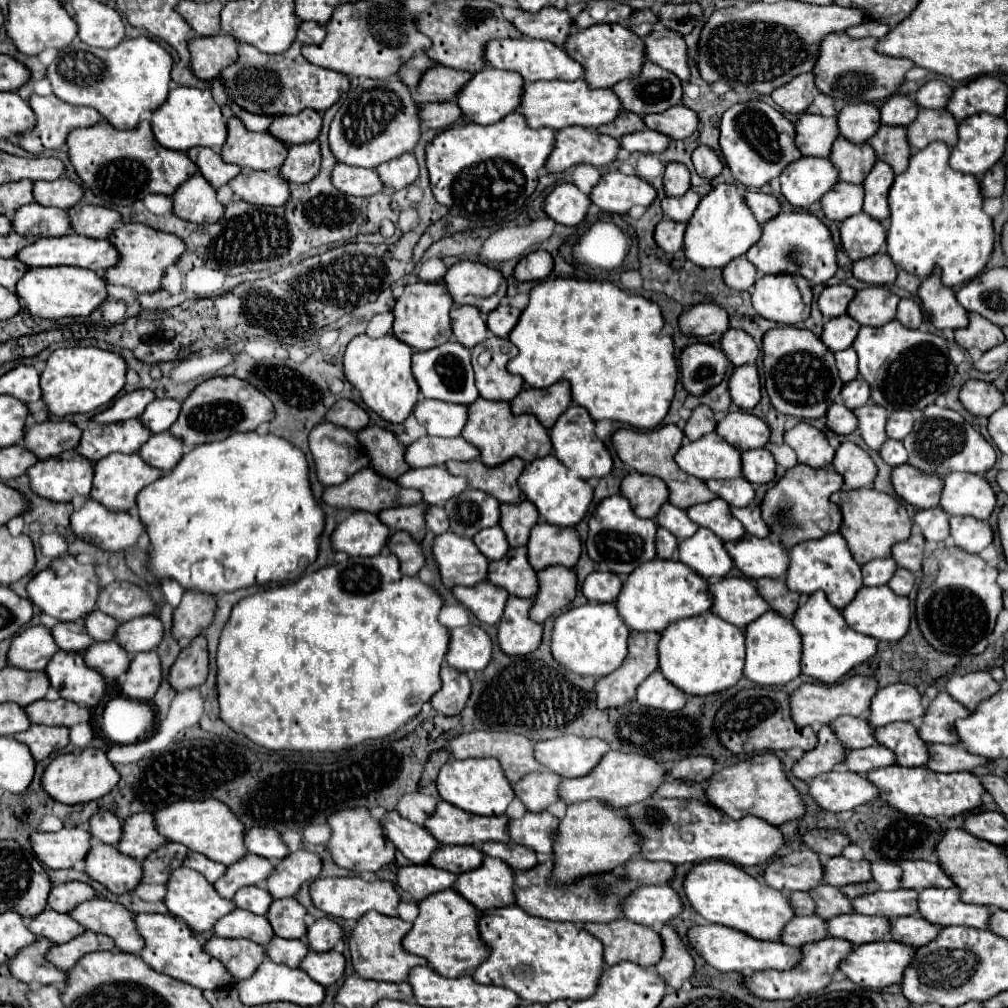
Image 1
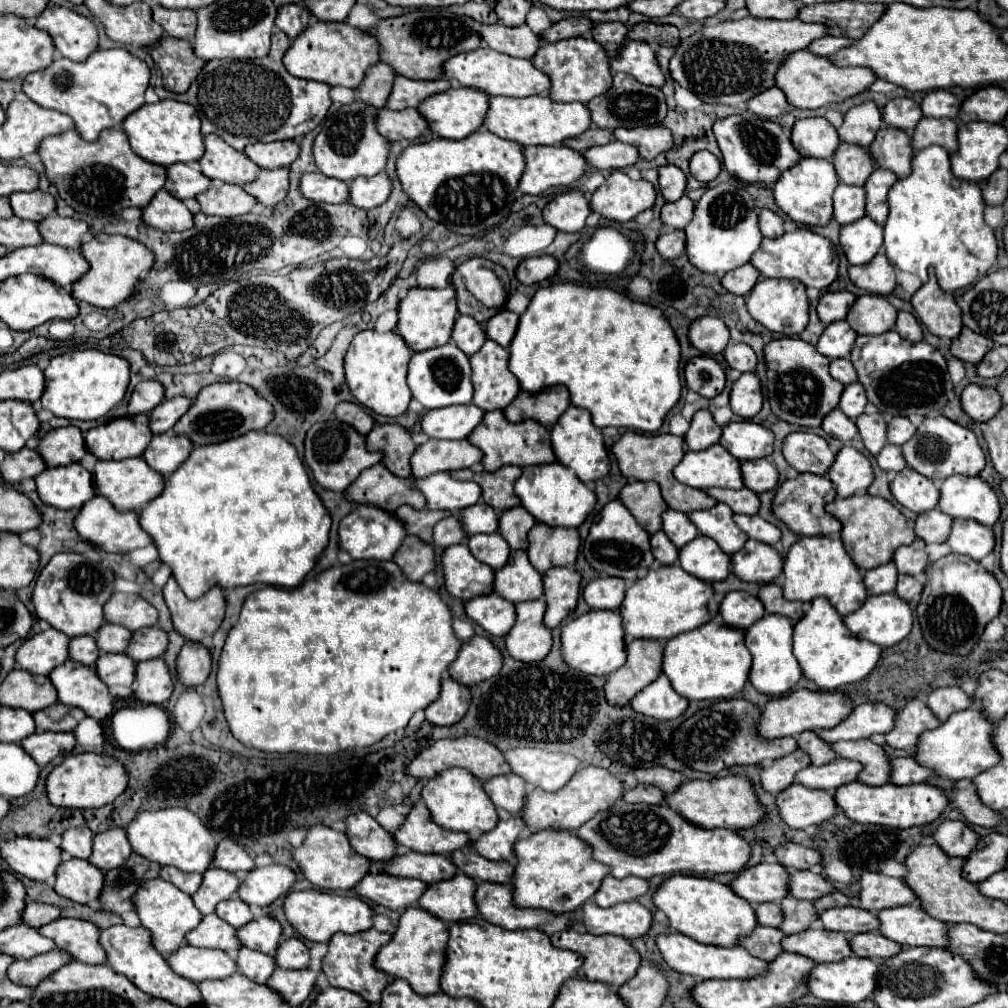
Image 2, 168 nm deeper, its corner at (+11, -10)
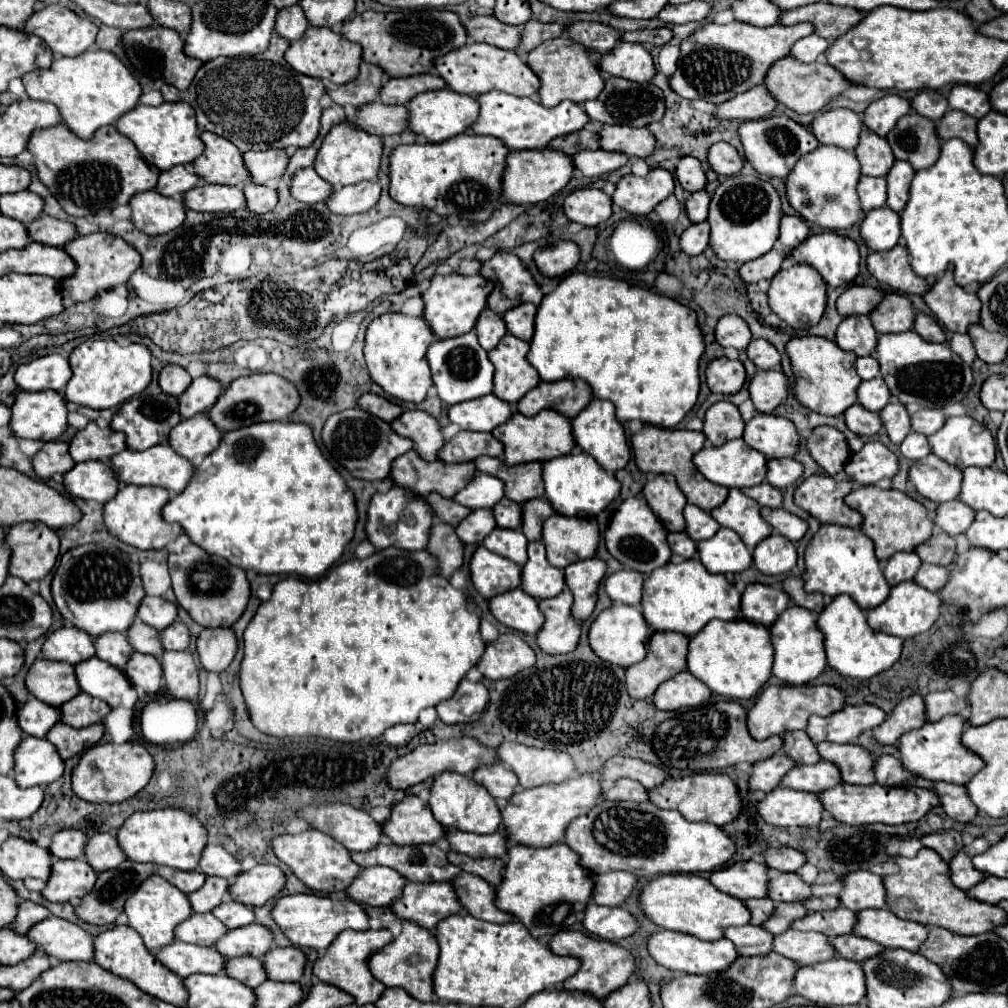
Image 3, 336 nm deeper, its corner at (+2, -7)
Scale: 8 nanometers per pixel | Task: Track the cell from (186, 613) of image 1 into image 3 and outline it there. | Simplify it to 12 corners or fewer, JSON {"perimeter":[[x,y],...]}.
{"perimeter":[[196,544],[168,556],[178,604],[230,628],[250,598],[246,572]]}

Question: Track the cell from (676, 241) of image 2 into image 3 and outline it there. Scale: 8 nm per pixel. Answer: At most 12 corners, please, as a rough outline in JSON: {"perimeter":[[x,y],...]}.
{"perimeter":[[692,224],[680,236],[680,250],[698,256],[708,248],[710,226]]}

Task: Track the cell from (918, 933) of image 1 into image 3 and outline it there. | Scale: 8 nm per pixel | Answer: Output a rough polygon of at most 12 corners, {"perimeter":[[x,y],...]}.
{"perimeter":[[834,936],[832,946],[848,960],[864,962],[882,952],[860,936]]}

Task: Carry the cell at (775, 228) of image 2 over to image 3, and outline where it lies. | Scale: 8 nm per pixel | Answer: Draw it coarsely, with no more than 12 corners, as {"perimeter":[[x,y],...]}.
{"perimeter":[[798,216],[780,220],[780,244],[794,248],[808,238],[808,226]]}

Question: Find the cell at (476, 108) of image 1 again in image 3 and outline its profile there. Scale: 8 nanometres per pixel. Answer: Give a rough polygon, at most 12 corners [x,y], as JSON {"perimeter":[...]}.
{"perimeter":[[450,88],[408,104],[408,126],[442,142],[470,130],[480,104]]}

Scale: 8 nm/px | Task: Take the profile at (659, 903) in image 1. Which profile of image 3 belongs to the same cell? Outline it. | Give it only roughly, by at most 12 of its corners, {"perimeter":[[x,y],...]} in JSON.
{"perimeter":[[590,902],[584,928],[598,938],[620,940],[638,930],[624,906]]}

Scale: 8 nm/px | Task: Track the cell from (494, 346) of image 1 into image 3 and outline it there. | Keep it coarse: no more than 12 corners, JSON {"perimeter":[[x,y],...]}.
{"perimeter":[[506,334],[488,352],[492,392],[516,404],[540,382],[528,342]]}

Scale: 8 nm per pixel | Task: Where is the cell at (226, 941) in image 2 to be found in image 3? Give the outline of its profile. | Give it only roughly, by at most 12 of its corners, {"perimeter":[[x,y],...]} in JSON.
{"perimeter":[[212,914],[176,926],[176,940],[214,946],[228,928]]}

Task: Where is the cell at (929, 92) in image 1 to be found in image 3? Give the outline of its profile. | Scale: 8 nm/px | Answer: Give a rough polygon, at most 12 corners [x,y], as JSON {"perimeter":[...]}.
{"perimeter":[[954,86],[948,108],[980,120],[990,112],[988,94]]}

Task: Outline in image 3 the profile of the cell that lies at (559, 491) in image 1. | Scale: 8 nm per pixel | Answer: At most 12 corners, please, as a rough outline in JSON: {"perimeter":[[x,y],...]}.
{"perimeter":[[584,452],[542,464],[554,512],[596,516],[620,492]]}

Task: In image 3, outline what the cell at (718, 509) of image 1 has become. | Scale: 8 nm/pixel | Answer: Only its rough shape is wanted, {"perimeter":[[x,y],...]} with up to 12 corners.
{"perimeter":[[738,488],[710,514],[750,550],[772,534]]}

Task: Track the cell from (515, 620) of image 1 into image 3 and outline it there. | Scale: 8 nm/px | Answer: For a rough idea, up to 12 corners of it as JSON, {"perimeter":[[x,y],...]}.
{"perimeter":[[572,594],[540,600],[544,624],[536,644],[548,654],[568,654],[580,638],[570,616]]}

